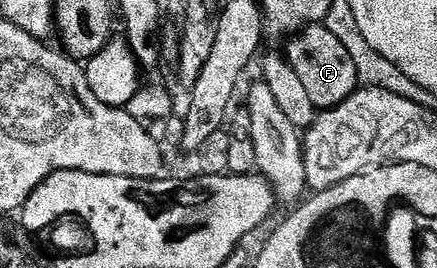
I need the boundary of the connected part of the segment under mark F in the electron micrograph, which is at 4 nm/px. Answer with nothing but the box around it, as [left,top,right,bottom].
[284,25,359,111]

